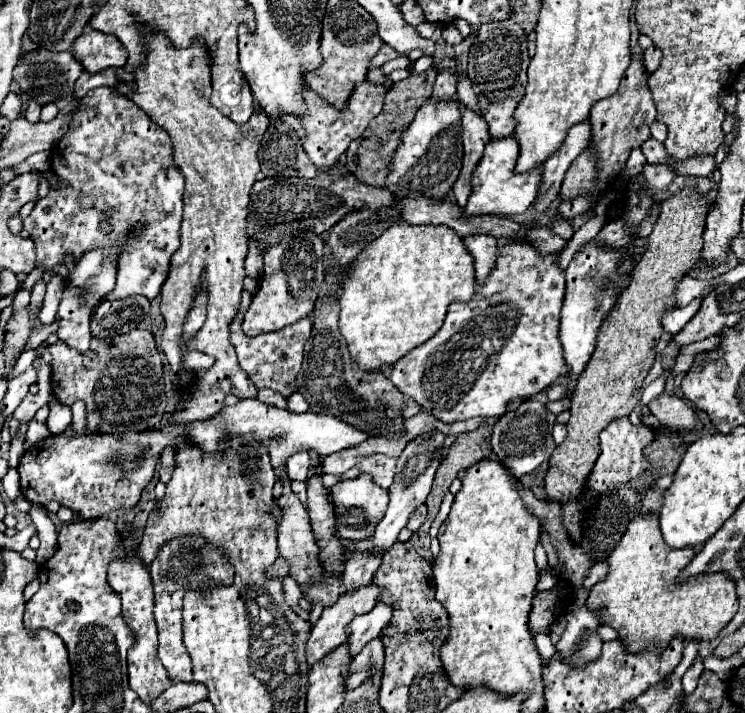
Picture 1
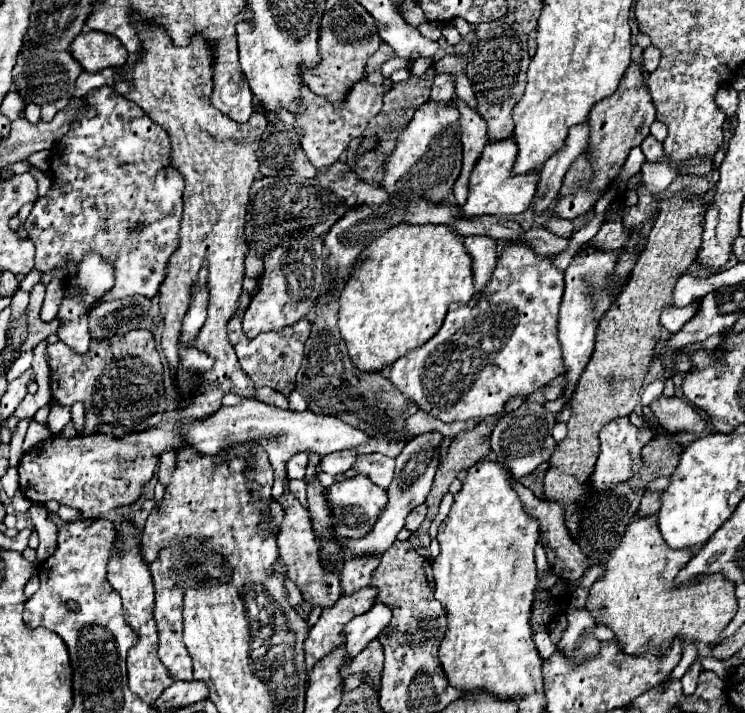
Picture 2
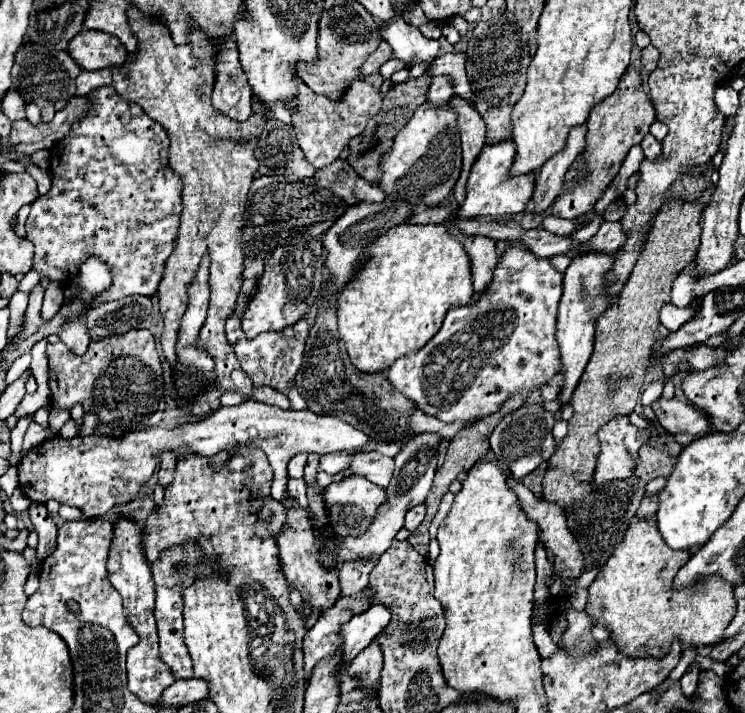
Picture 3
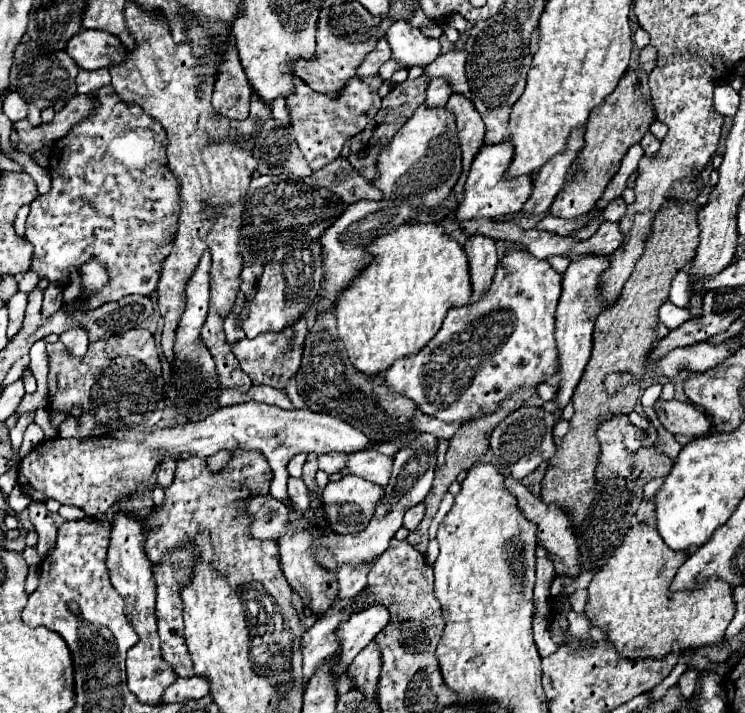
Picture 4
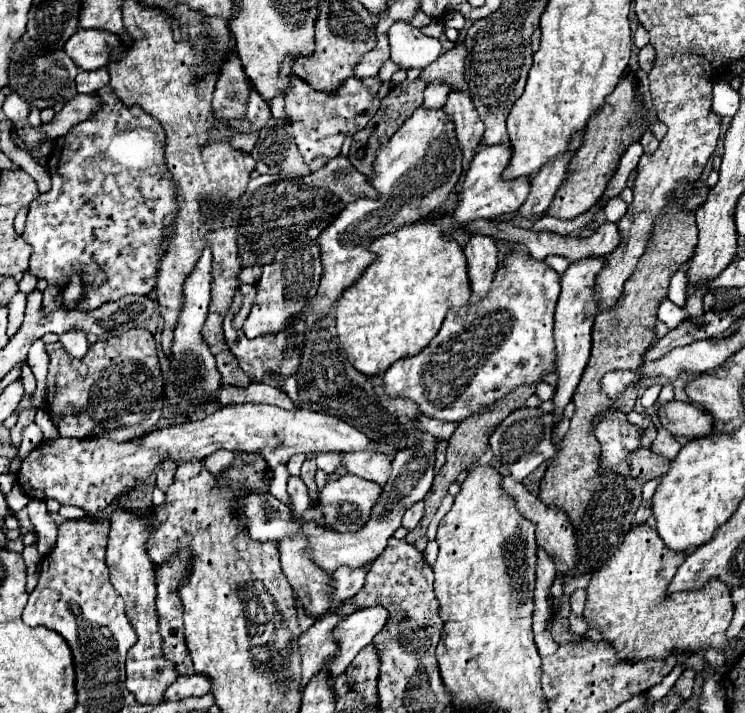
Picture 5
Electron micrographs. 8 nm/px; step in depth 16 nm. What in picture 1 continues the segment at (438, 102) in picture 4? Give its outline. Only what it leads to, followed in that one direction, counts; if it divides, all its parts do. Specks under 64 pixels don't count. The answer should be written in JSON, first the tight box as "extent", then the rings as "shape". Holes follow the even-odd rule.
{"extent":[434,70,458,100],"shape":[[[444,70],[438,74],[436,78],[436,88],[434,88],[434,98],[440,100],[448,100],[448,98],[456,98],[456,86],[458,86],[458,76],[452,70]]]}

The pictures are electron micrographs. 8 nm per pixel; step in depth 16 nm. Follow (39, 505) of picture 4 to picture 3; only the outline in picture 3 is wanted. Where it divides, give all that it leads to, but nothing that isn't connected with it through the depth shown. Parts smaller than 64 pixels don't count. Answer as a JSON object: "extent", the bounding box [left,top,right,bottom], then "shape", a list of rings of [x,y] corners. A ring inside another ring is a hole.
{"extent":[28,504,56,560],"shape":[[[32,504],[30,510],[28,510],[30,518],[32,518],[32,524],[40,536],[40,544],[36,548],[38,552],[38,560],[46,560],[50,556],[50,552],[54,552],[56,548],[56,524],[52,522],[48,510],[44,504]]]}

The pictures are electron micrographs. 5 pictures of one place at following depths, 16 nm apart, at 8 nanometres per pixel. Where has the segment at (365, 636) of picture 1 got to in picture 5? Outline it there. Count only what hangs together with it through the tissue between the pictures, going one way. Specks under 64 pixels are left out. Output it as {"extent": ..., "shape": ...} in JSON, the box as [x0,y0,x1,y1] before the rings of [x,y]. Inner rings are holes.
{"extent":[330,606,388,678],"shape":[[[372,606],[352,612],[336,626],[334,636],[338,640],[338,652],[330,664],[332,678],[338,678],[348,668],[354,656],[374,640],[386,622],[388,610],[384,606]]]}

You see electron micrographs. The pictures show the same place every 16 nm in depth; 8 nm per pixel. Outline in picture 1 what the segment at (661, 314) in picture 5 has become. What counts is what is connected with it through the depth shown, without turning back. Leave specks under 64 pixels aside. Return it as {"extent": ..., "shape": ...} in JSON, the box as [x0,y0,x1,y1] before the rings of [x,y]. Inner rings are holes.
{"extent":[662,296,702,336],"shape":[[[702,296],[694,298],[694,300],[692,300],[688,306],[684,306],[684,308],[668,310],[668,312],[664,314],[664,318],[662,318],[664,330],[666,330],[670,336],[674,336],[676,332],[680,332],[680,330],[688,324],[688,320],[692,320],[692,318],[696,316],[696,312],[700,310],[700,306],[702,306]]]}

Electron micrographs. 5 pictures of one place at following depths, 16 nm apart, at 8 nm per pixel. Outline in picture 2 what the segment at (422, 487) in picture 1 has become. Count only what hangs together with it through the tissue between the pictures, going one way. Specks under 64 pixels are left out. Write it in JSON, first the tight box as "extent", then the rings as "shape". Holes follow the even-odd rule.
{"extent":[340,432,444,562],"shape":[[[426,432],[426,434],[420,434],[420,436],[416,436],[414,440],[410,440],[406,444],[402,454],[396,458],[396,474],[394,474],[394,480],[392,480],[392,484],[388,488],[390,502],[388,502],[384,514],[374,524],[374,528],[372,528],[372,532],[368,536],[364,536],[360,540],[344,540],[342,552],[340,552],[340,562],[350,560],[356,554],[376,554],[376,556],[380,556],[382,552],[386,552],[394,544],[398,532],[406,524],[408,512],[412,512],[412,508],[424,504],[424,500],[426,500],[426,496],[430,492],[434,472],[436,472],[438,460],[440,460],[442,442],[444,442],[444,436],[440,432]]]}

